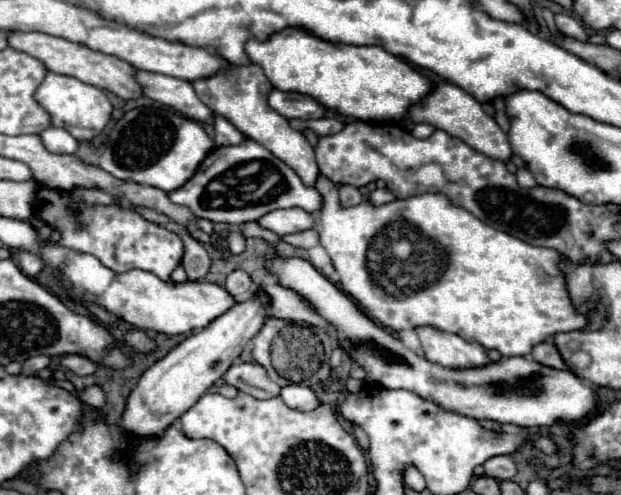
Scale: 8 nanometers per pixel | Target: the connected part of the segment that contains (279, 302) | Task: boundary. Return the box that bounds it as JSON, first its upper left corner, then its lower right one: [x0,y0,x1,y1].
[260,285,332,335]

